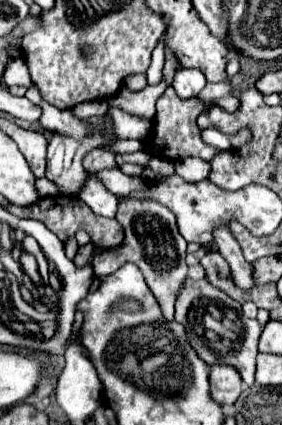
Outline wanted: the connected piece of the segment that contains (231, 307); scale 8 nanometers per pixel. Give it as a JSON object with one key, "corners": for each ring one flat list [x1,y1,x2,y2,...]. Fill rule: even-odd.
{"corners":[[186,280,182,294,176,300,176,320,186,328,186,336,196,354,208,364,228,364,234,366,242,380,252,386,256,372,256,356,258,356,258,338,262,334,262,326,256,320,250,320,242,314,242,306,228,298,222,290,216,290,208,280]]}

